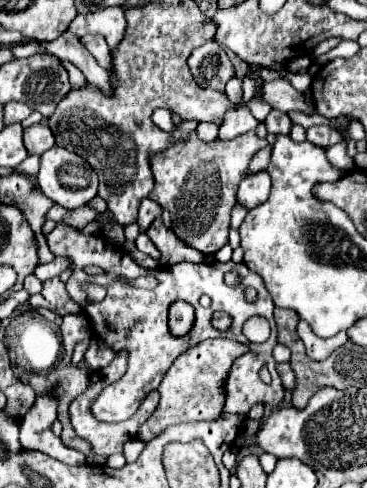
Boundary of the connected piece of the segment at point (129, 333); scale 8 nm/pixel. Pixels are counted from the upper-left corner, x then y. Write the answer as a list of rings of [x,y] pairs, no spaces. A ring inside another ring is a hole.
[[[58,222],[56,228],[48,234],[48,246],[52,250],[54,256],[68,256],[70,258],[70,266],[72,266],[72,276],[68,278],[66,282],[66,288],[72,296],[74,302],[78,302],[82,306],[82,312],[90,318],[90,324],[92,324],[92,330],[94,334],[104,340],[104,344],[114,350],[114,352],[128,352],[128,370],[126,374],[118,380],[118,382],[140,382],[144,388],[142,392],[138,392],[136,400],[134,402],[134,396],[118,396],[118,394],[124,394],[124,392],[118,392],[118,390],[124,390],[126,384],[110,384],[106,386],[90,404],[90,412],[92,416],[98,420],[98,422],[120,422],[124,420],[122,416],[130,416],[134,414],[136,406],[152,392],[158,388],[158,384],[162,382],[162,376],[166,374],[166,370],[170,368],[170,364],[188,348],[196,346],[198,342],[202,340],[208,340],[208,338],[225,337],[229,339],[238,340],[238,342],[244,342],[246,344],[246,336],[242,334],[242,326],[244,322],[258,314],[258,316],[264,316],[268,318],[274,310],[274,302],[270,300],[270,294],[266,292],[266,286],[262,282],[262,278],[256,274],[256,272],[250,272],[246,268],[246,264],[236,264],[236,262],[216,262],[216,260],[210,260],[210,262],[204,262],[204,264],[194,264],[194,262],[180,262],[180,264],[172,264],[172,266],[164,266],[164,268],[156,268],[156,270],[150,270],[150,268],[144,268],[140,264],[136,264],[132,260],[130,254],[126,254],[126,250],[122,251],[122,246],[102,238],[100,234],[82,234],[76,226],[70,226],[66,222]],[[86,266],[98,266],[102,268],[100,274],[88,274],[84,268]],[[226,272],[238,272],[240,274],[240,284],[238,286],[228,286],[222,278],[222,274]],[[146,274],[154,274],[160,284],[156,290],[140,290],[140,288],[134,288],[130,284],[126,284],[126,280],[134,280],[138,276],[146,276]],[[84,282],[96,282],[96,284],[102,284],[106,288],[106,298],[102,302],[92,302],[92,304],[86,304],[84,302],[84,290],[82,290],[82,284]],[[246,286],[254,286],[258,290],[258,300],[254,304],[246,302],[244,298],[244,288]],[[202,294],[208,294],[212,298],[212,306],[210,308],[202,308],[198,298]],[[176,300],[184,300],[188,304],[194,306],[196,310],[196,322],[194,322],[194,328],[190,330],[190,334],[182,336],[182,338],[176,338],[170,334],[168,330],[168,308],[172,302]],[[214,310],[224,310],[224,312],[230,312],[234,324],[232,328],[224,333],[220,333],[212,328],[210,324],[210,316]]]

